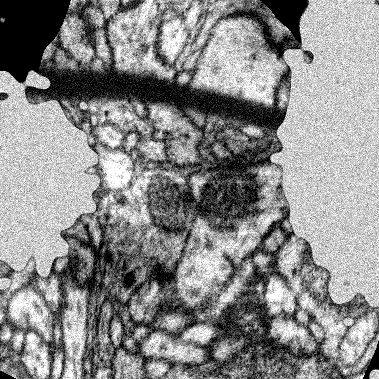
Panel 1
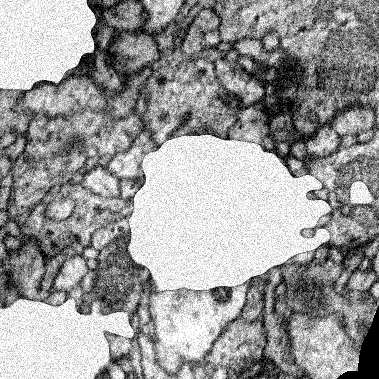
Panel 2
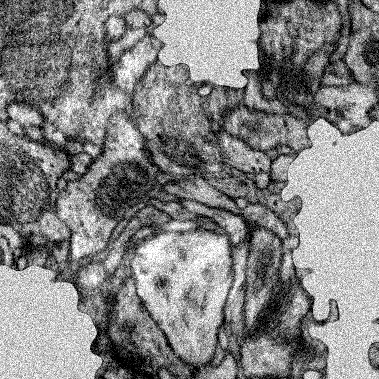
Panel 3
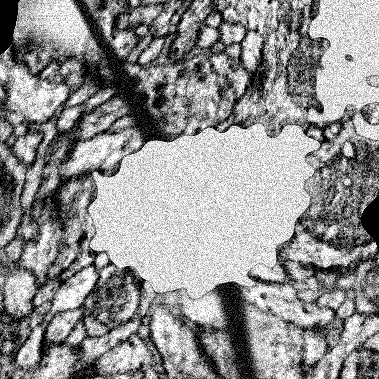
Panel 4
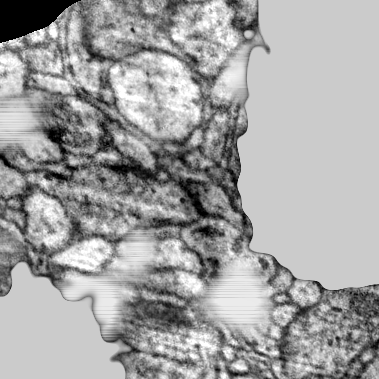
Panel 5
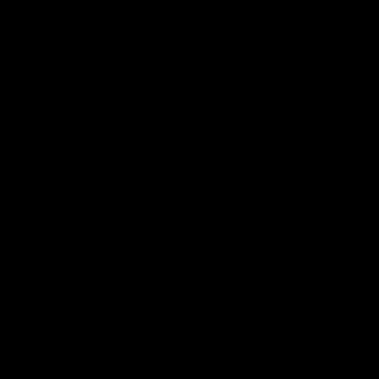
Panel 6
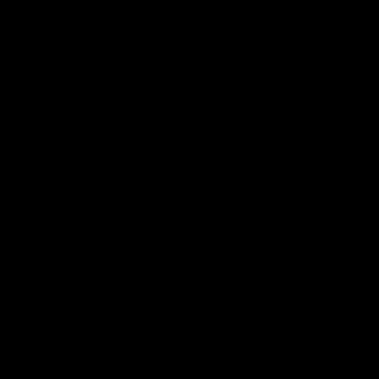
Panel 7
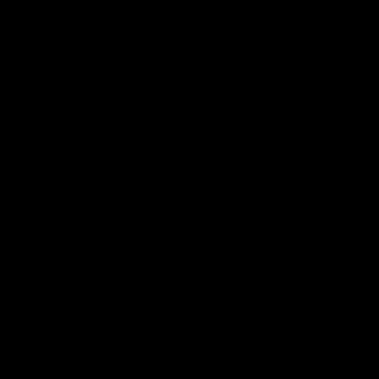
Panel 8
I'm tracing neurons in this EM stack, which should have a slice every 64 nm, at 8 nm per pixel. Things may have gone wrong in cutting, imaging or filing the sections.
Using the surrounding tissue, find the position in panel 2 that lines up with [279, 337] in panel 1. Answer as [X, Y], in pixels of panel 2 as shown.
[340, 108]

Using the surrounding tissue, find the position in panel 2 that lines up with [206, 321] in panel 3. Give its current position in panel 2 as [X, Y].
[170, 303]

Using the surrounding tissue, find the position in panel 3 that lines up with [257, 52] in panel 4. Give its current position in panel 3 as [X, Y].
[111, 38]

